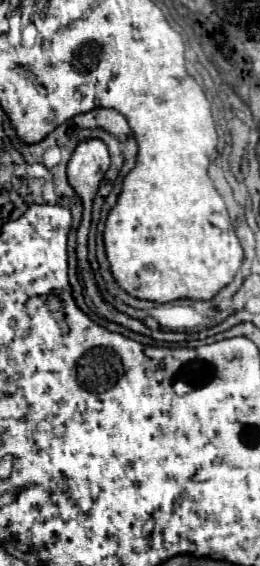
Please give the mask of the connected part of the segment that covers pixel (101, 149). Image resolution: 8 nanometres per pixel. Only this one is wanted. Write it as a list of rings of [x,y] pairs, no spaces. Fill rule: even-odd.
[[[102,139],[82,141],[68,163],[68,181],[74,187],[74,191],[82,197],[84,205],[82,225],[78,229],[78,245],[88,243],[88,231],[92,223],[92,201],[98,193],[100,181],[104,179],[108,167],[110,167],[110,153]]]

